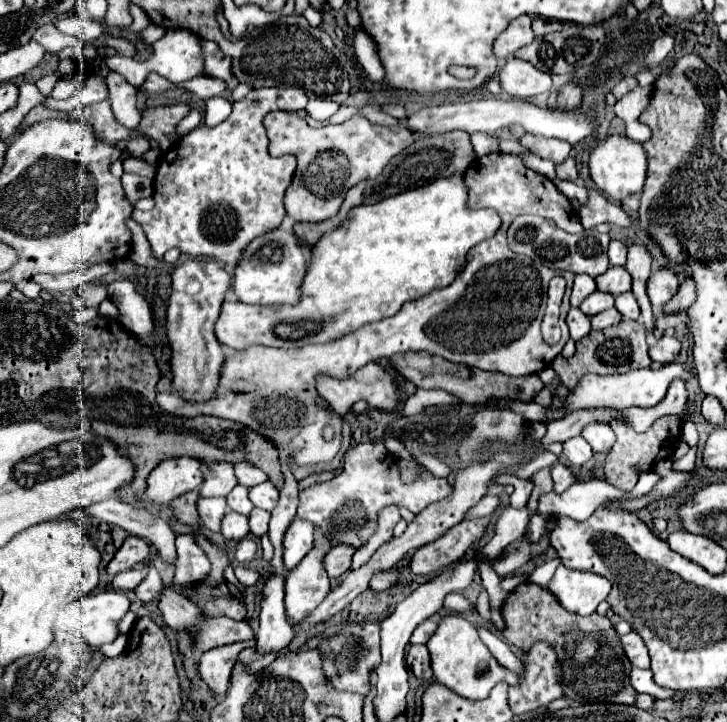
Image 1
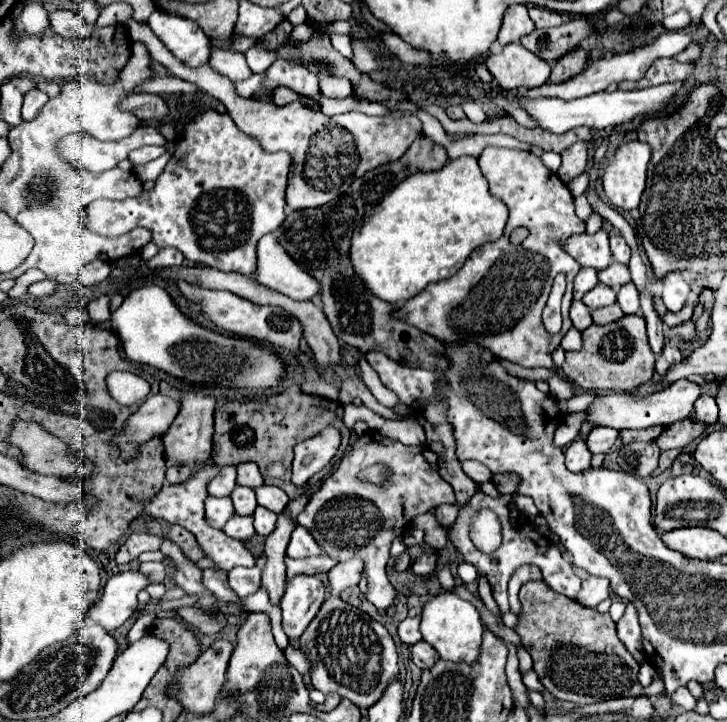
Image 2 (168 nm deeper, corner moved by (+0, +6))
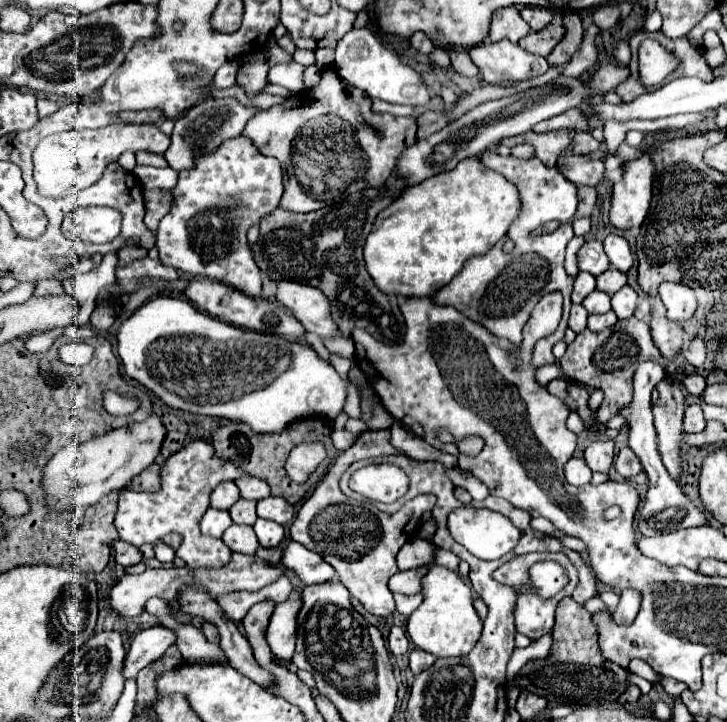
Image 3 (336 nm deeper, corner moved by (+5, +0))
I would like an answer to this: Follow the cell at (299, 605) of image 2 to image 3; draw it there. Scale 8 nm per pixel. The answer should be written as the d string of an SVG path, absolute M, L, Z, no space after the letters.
M293 595L287 601L279 603L271 615L267 629L267 643L277 659L289 661L293 657L297 639L297 615L301 605L303 605L301 597Z

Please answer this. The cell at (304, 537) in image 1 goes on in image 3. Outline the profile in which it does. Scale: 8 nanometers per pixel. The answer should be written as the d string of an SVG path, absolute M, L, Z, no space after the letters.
M293 539L287 541L287 547L283 549L281 565L295 571L305 585L335 579L335 569L331 569L331 565L323 561L323 557L319 557L317 553L309 551L307 547L299 545Z

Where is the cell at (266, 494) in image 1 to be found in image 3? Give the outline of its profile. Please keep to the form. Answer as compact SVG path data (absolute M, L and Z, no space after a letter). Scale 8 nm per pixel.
M265 497L265 499L259 499L257 501L257 515L263 517L263 519L271 519L275 523L289 523L293 519L293 513L295 513L295 507L289 505L283 497Z

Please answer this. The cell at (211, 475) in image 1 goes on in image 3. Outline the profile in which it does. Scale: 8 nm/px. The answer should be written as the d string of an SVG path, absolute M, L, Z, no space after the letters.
M233 481L219 483L211 493L211 507L215 509L229 509L239 499L239 489Z

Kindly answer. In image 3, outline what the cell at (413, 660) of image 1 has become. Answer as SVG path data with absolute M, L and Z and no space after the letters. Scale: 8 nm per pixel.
M413 649L411 653L409 653L409 667L411 667L411 671L415 673L415 675L419 675L421 671L425 671L427 667L431 667L433 663L435 663L435 655L431 655L431 653L427 653L427 651L423 651L423 649Z

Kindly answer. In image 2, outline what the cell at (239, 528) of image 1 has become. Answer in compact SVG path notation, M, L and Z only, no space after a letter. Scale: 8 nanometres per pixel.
M234 515L226 525L224 525L224 533L228 537L234 537L234 539L240 539L240 541L250 541L256 531L254 531L254 519L252 517L238 517Z

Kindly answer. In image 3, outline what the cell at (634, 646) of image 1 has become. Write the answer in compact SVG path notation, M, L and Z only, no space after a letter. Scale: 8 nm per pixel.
M633 589L621 591L621 599L613 613L613 621L617 625L631 625L639 611L639 601L641 601L641 597L639 597L639 593L633 593Z

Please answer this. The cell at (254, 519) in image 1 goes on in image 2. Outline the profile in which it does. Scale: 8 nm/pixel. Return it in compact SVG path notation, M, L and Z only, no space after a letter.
M258 507L254 511L254 529L256 529L256 533L262 535L262 537L270 535L276 529L276 519L278 519L276 513L272 513L264 507Z

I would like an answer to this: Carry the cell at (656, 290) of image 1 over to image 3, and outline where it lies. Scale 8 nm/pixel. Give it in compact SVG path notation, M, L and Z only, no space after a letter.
M665 281L659 285L659 295L667 309L667 319L671 321L685 321L697 309L697 299L693 295L693 289L683 283Z

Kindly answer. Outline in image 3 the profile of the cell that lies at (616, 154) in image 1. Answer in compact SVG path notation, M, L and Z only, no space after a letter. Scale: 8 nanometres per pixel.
M643 153L635 161L627 161L623 167L623 177L613 185L609 219L619 229L635 229L647 217L651 203L651 183L653 183L653 163L649 153Z

